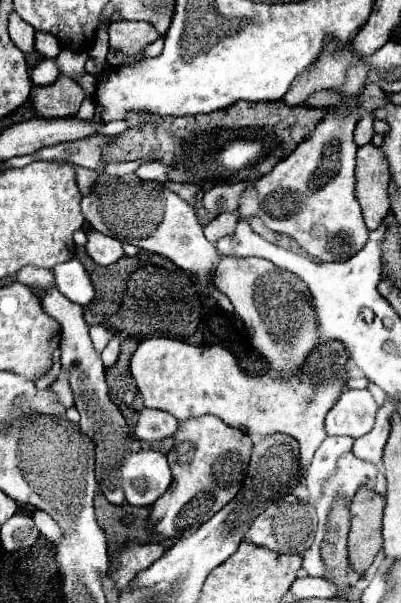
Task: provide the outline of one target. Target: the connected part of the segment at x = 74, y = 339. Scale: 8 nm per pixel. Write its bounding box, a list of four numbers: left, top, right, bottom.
[41,289,133,505]

